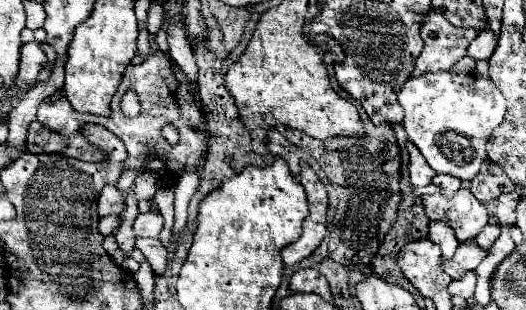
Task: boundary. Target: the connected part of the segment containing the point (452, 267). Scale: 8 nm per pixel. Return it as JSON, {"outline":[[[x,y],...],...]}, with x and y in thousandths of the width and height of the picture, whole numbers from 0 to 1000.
{"outline":[[[903,777],[895,790],[876,790],[857,842],[842,842],[842,868],[854,881],[857,900],[876,900],[888,874],[903,874],[907,855],[926,829],[926,810]]]}

